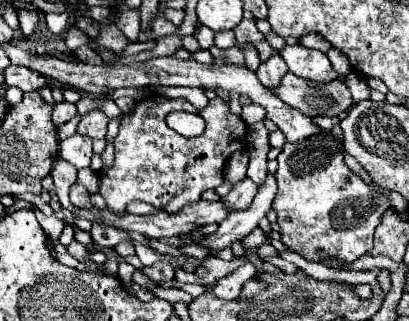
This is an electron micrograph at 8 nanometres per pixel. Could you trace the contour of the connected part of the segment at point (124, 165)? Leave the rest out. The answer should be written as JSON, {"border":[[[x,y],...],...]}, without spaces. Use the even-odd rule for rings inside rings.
{"border":[[[159,94],[137,102],[135,110],[121,120],[119,134],[113,142],[113,166],[99,170],[99,194],[105,198],[111,212],[125,212],[131,200],[143,200],[157,210],[179,212],[187,204],[195,204],[207,188],[217,188],[223,182],[223,168],[235,150],[247,146],[247,124],[231,114],[229,106],[215,98],[205,110],[197,110],[187,98],[165,98]],[[173,110],[195,112],[205,118],[207,128],[199,138],[185,138],[171,130],[165,116]]]}

